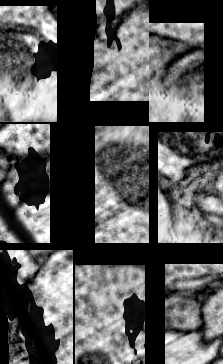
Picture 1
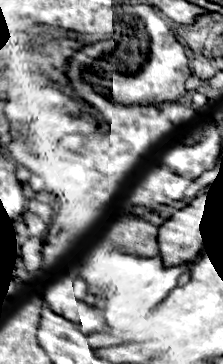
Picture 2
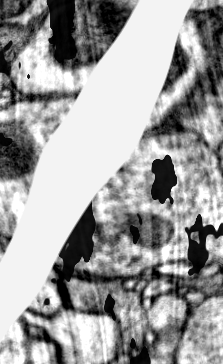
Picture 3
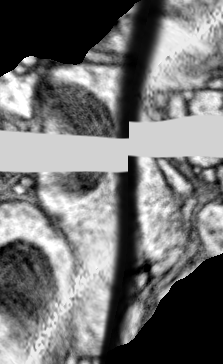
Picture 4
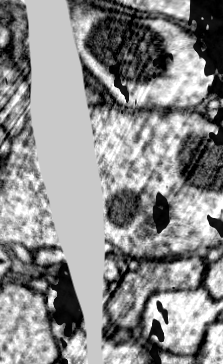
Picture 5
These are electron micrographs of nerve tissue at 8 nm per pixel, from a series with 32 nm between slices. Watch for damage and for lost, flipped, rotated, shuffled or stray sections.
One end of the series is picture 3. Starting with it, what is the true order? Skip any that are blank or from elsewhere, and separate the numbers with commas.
3, 5, 4, 2, 1

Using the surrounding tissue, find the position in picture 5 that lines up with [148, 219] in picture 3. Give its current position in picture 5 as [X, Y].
[126, 194]

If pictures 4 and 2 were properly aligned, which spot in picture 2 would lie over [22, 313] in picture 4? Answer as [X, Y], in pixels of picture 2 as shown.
[104, 45]

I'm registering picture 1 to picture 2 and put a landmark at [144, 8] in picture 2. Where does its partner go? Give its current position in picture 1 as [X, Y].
[31, 35]

